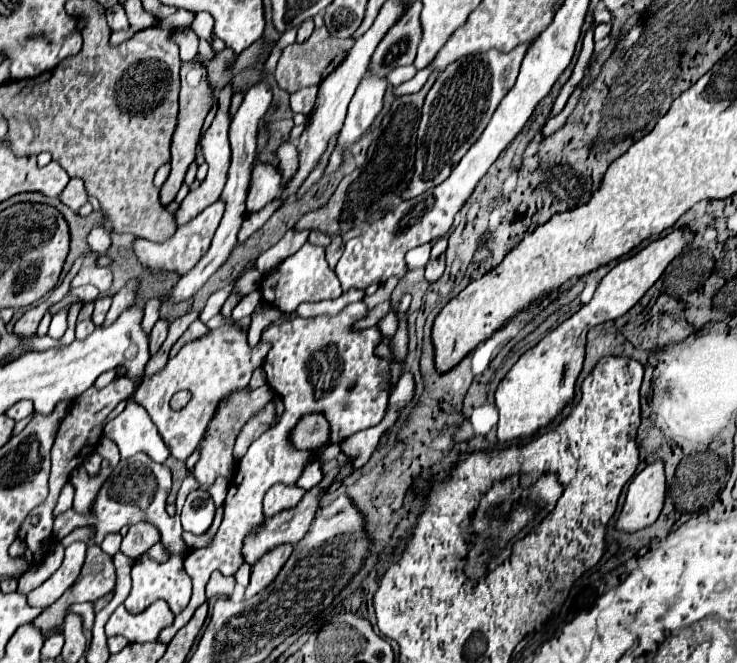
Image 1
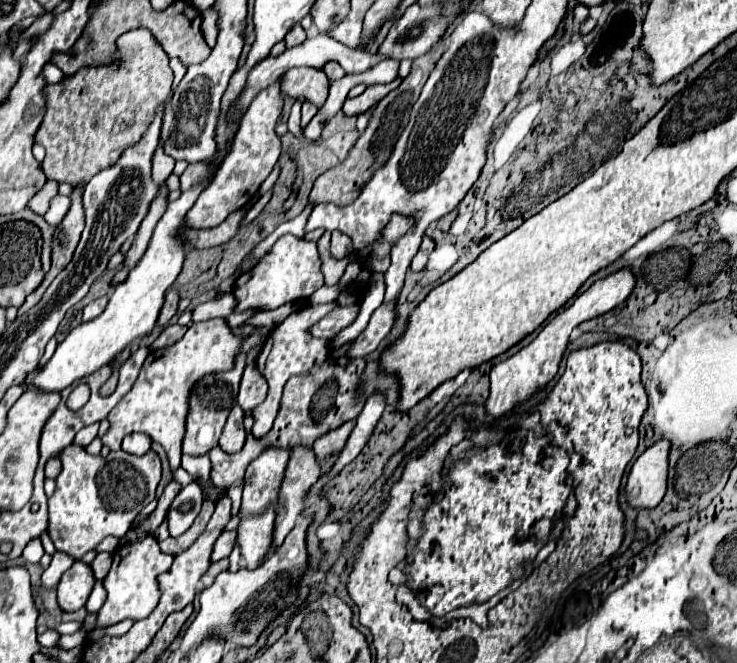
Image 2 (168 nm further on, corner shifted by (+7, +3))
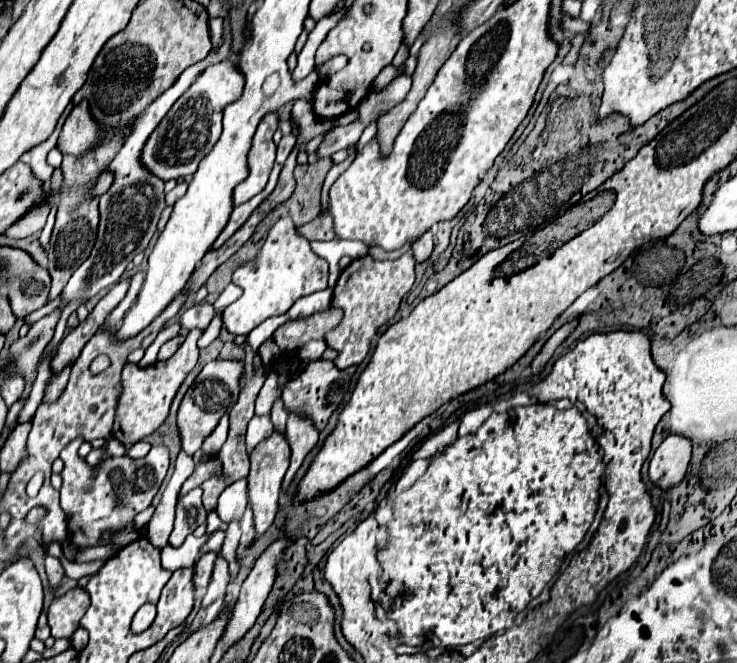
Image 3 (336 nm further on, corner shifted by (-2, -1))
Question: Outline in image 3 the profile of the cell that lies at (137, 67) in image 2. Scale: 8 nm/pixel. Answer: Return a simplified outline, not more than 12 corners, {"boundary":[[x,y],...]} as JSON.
{"boundary":[[87,102],[65,118],[57,148],[79,156],[99,138]]}

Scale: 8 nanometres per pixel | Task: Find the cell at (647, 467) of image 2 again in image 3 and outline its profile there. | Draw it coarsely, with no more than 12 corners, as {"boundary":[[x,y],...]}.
{"boundary":[[667,436],[649,462],[663,490],[685,478],[691,440]]}

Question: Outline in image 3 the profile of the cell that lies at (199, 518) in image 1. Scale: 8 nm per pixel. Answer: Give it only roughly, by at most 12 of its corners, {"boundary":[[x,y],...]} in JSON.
{"boundary":[[201,488],[191,490],[177,502],[175,528],[169,546],[183,540],[205,524]]}

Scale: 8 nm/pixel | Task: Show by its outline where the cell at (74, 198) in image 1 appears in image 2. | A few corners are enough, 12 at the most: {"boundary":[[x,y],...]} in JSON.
{"boundary":[[58,182],[46,186],[30,200],[28,208],[46,214],[58,196]]}

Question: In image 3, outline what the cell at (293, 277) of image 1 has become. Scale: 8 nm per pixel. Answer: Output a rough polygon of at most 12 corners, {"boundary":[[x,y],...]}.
{"boundary":[[291,218],[233,272],[243,296],[223,310],[247,336],[325,290],[327,262]]}

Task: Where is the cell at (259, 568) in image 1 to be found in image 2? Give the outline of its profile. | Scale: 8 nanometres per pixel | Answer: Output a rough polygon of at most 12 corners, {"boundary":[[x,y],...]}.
{"boundary":[[274,510],[246,516],[238,544],[258,568],[274,544]]}

